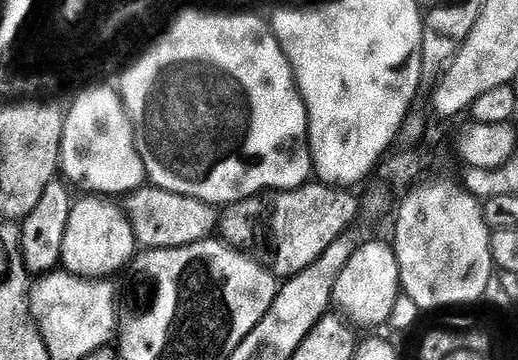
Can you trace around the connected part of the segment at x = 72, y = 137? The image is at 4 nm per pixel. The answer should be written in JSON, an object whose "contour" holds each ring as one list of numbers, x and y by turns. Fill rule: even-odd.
{"contour":[[94,94,92,96,87,96,81,100,81,104,76,106,77,110,72,111,72,118,69,119,66,116,64,117,64,136,63,136,63,145,62,145,62,172,68,175,66,177,67,183,74,186,77,184,80,188,85,188,85,193,88,194,99,194,104,198,116,198,112,196,123,197,125,194,131,194,136,191,138,188,145,187,146,184,146,160,142,156,137,158,136,152,132,149,132,140,129,135,128,121,124,120,123,112,120,112,119,104,115,102,115,99,107,94]]}

